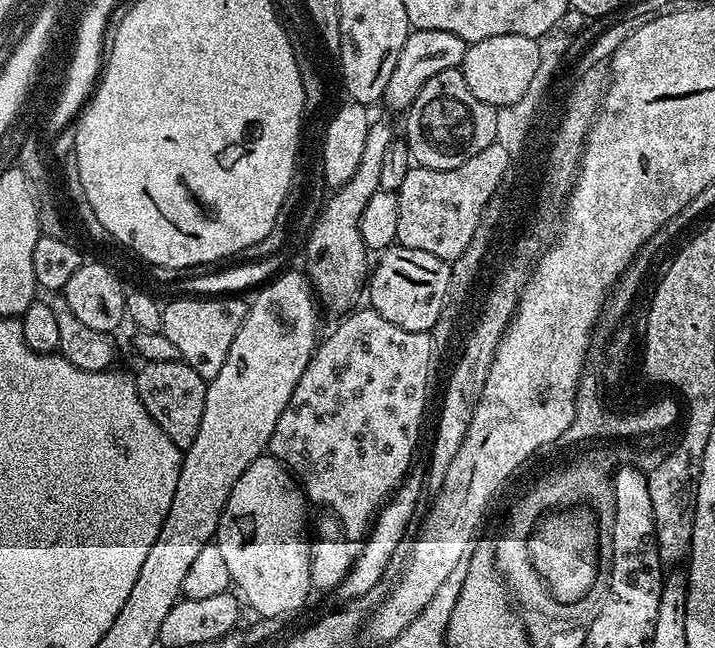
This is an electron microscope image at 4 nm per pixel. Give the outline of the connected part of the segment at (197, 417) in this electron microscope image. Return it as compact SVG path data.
M183 360L170 362L144 362L134 372L138 398L142 398L142 406L146 406L146 414L166 430L166 438L174 442L174 446L187 450L198 438L198 426L202 426L202 410L206 410L206 390L208 381L203 380L190 365Z

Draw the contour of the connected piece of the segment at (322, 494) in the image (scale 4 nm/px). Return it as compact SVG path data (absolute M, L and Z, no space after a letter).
M371 306L357 307L343 317L344 320L328 337L321 339L312 353L312 360L306 366L302 378L298 378L298 386L294 386L294 394L290 394L290 402L286 402L286 410L282 410L282 418L278 418L278 426L274 426L274 434L270 438L267 451L279 460L304 489L305 497L324 508L329 508L331 519L335 520L343 539L349 542L363 541L372 529L377 513L386 501L400 487L414 464L412 455L416 452L416 443L420 440L420 423L424 420L424 407L428 404L428 375L432 372L434 355L431 352L429 333L402 330L402 326L394 326L394 322L386 322L382 314L378 314Z

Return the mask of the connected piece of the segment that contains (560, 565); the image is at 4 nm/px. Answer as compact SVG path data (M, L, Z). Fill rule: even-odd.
M550 518L544 524L536 524L532 531L531 538L528 539L532 556L536 566L542 570L542 574L550 580L554 594L560 600L574 600L584 594L584 590L592 582L594 574L594 534L592 526L588 520L558 520ZM580 528L582 532L576 534ZM570 534L570 536L566 536Z

